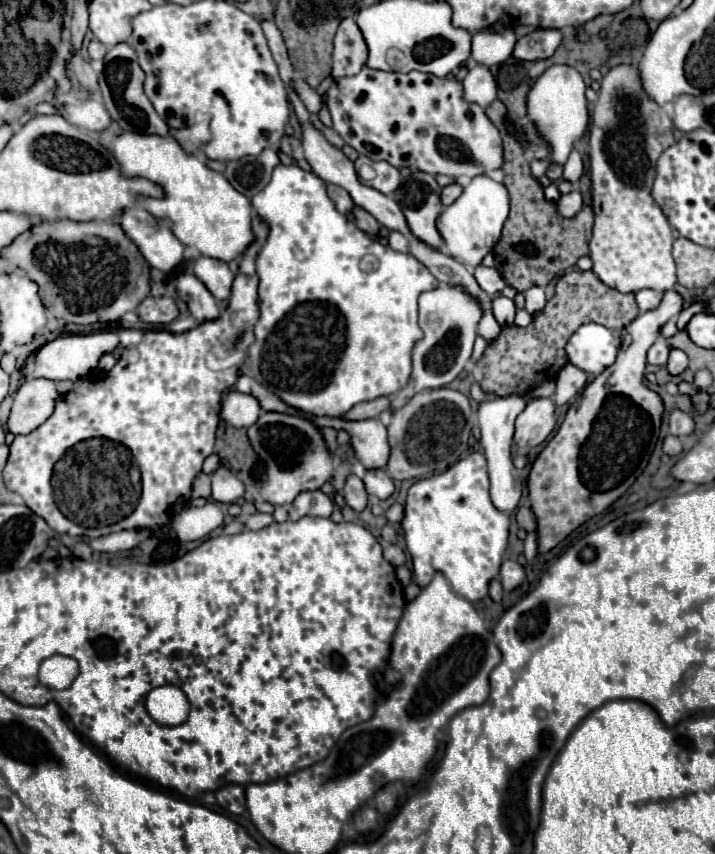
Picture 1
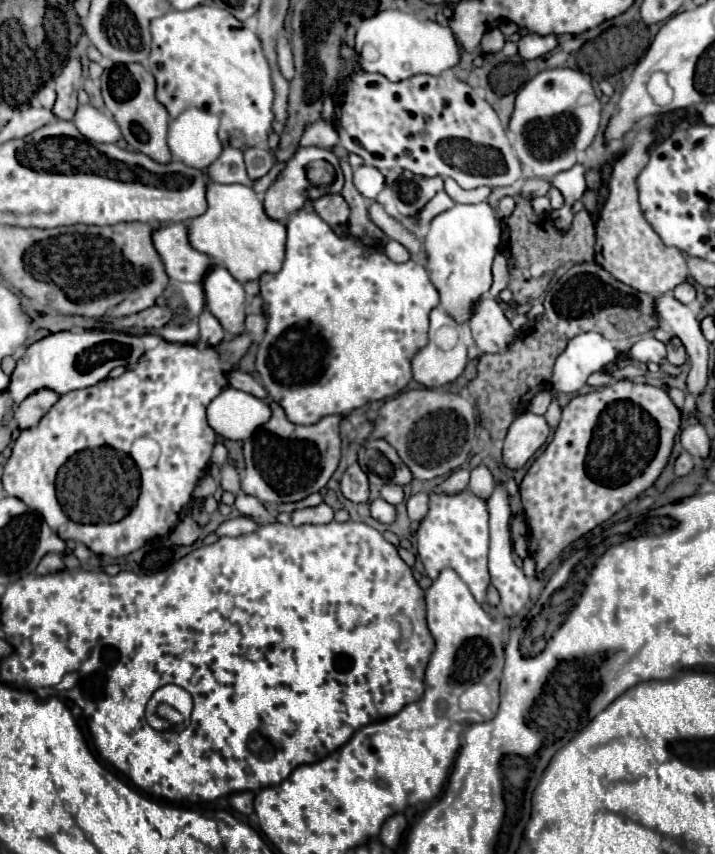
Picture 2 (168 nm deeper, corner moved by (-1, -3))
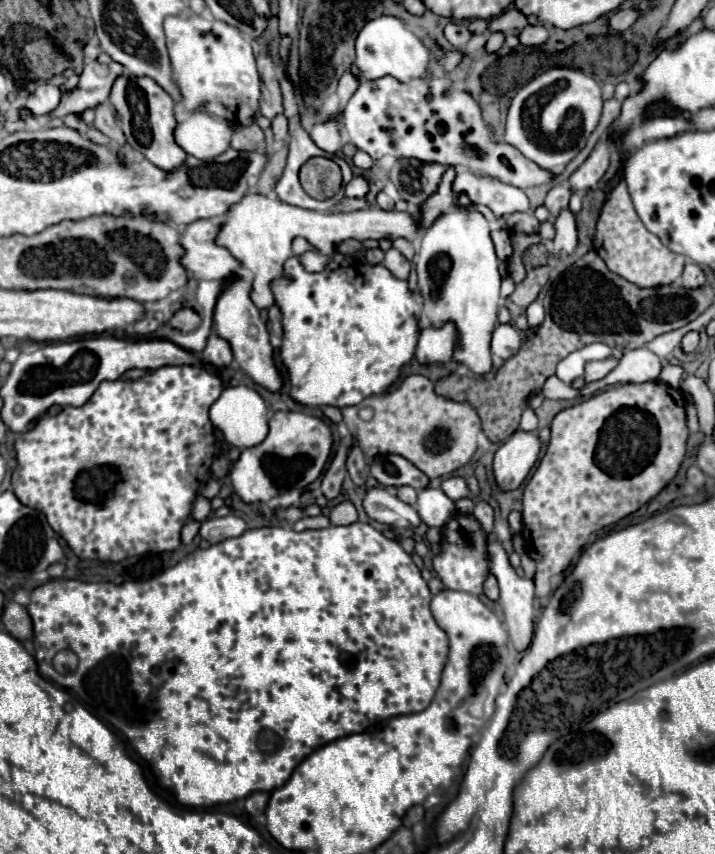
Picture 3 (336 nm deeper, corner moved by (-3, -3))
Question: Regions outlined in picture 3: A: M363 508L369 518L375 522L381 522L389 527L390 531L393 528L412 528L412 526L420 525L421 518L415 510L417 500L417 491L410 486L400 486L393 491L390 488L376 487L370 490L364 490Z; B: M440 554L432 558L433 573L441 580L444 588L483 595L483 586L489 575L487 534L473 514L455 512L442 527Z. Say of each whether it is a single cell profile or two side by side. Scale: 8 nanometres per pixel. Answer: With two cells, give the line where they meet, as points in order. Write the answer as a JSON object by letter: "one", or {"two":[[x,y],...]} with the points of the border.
{"A":{"two":[[393,490],[400,499],[414,507]]},"B":"one"}

